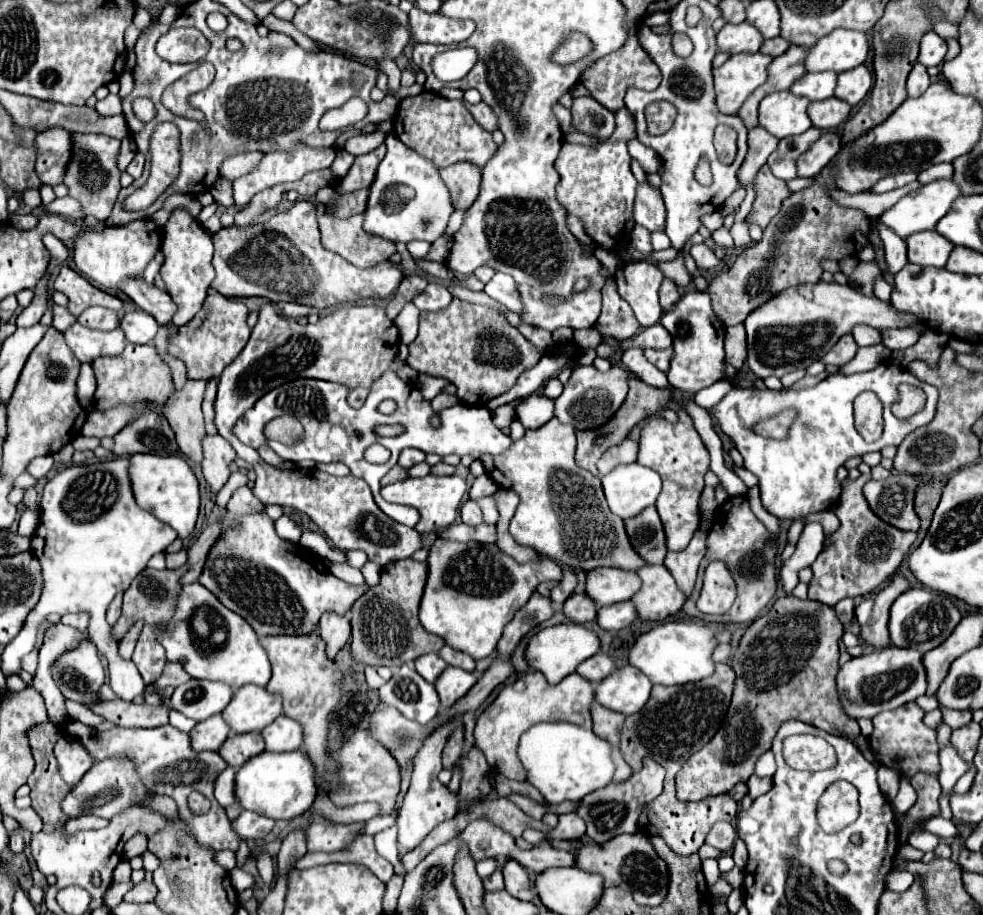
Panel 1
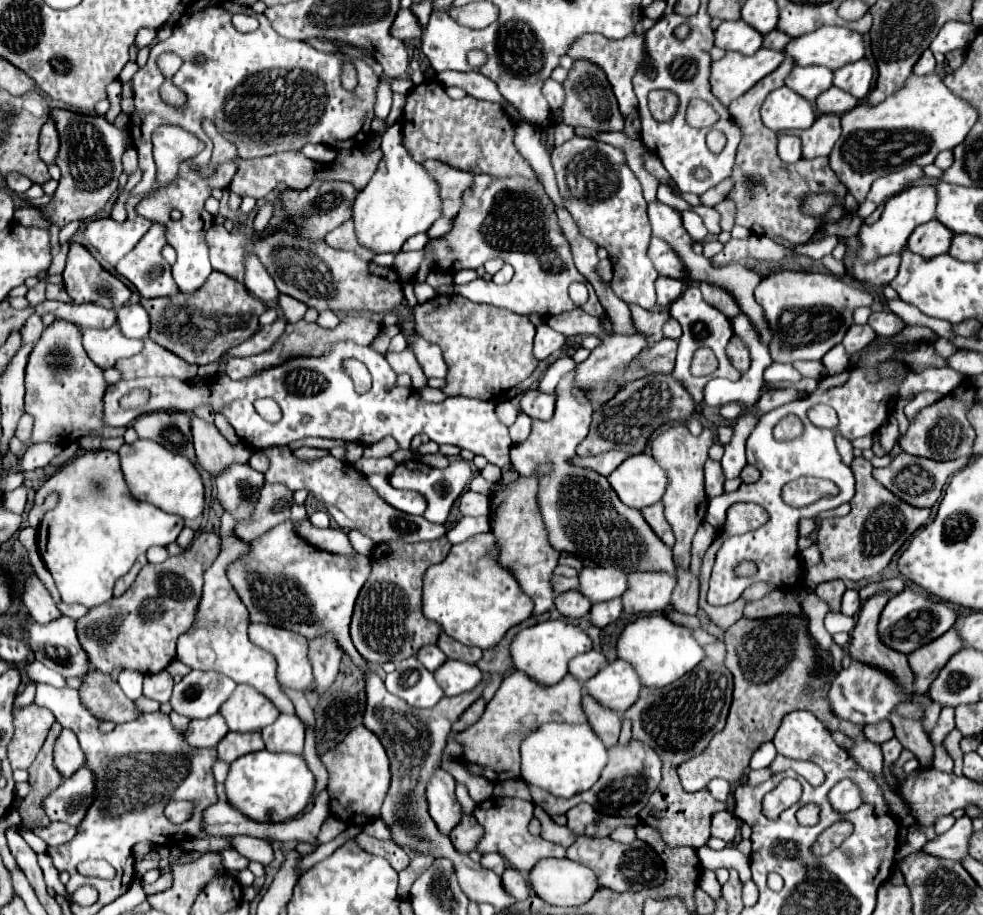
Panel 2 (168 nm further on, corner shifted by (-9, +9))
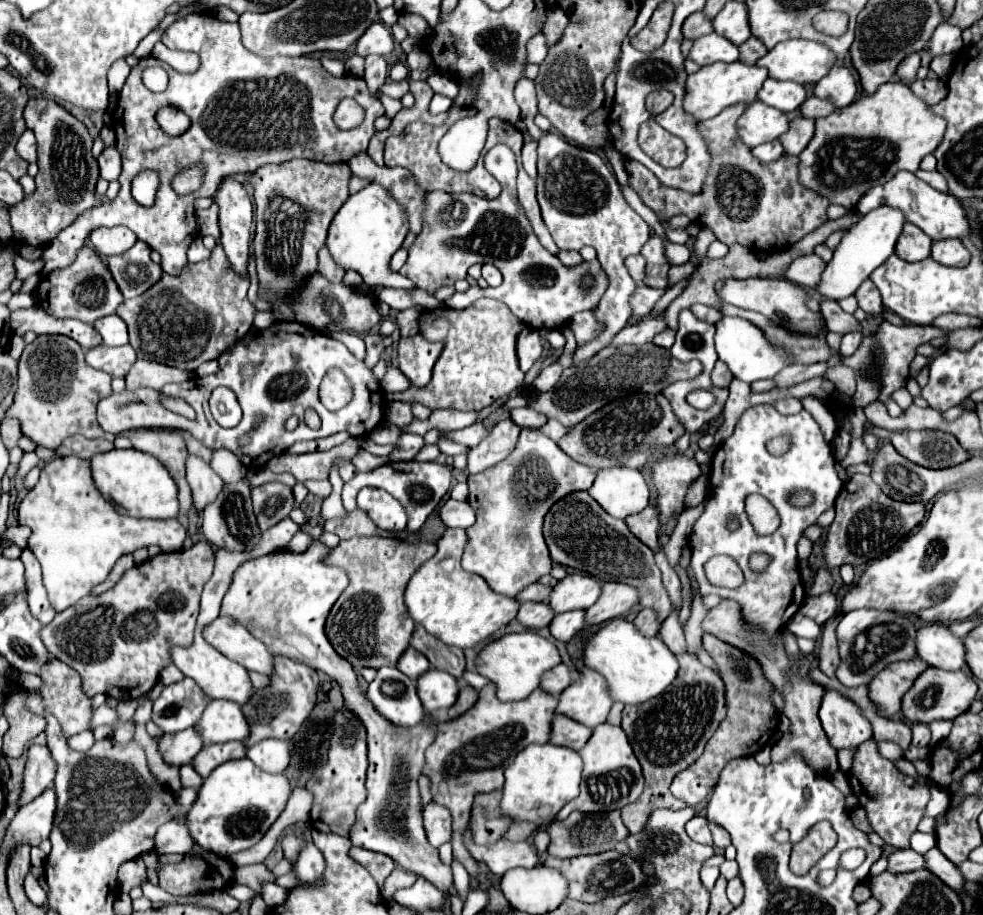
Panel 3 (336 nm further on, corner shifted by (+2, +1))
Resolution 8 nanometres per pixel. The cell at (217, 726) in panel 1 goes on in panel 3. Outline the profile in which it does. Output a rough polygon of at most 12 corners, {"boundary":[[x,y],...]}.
{"boundary":[[191,728],[163,734],[157,748],[167,764],[183,766],[203,748]]}

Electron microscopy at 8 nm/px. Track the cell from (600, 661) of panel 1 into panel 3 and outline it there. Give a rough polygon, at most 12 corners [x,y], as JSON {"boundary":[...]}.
{"boundary":[[557,664],[541,676],[539,688],[559,696],[571,682],[569,668]]}

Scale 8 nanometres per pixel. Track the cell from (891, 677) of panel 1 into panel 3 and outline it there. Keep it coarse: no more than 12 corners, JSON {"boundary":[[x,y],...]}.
{"boundary":[[825,692],[819,718],[835,750],[873,736],[859,706]]}

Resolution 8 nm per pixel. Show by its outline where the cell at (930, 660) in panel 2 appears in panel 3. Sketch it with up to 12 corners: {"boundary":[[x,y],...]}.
{"boundary":[[923,662],[885,666],[867,686],[881,716],[895,716]]}

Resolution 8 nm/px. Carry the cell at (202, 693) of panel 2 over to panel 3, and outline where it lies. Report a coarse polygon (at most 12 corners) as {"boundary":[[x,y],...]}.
{"boundary":[[191,678],[165,686],[151,720],[167,734],[197,724],[211,698]]}

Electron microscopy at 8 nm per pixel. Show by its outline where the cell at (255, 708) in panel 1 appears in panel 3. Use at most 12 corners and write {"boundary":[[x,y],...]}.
{"boundary":[[213,700],[195,732],[205,744],[245,740],[241,706]]}

